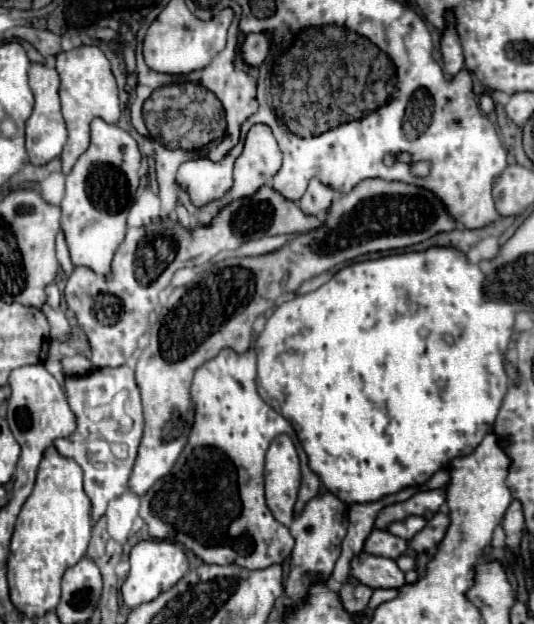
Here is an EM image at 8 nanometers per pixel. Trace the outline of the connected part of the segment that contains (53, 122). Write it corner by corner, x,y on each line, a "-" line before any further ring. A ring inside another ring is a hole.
32,63
28,77
30,77
30,89
34,93
36,105
34,105
32,117
26,121
26,151
28,151
30,163
44,165
44,163
52,161
54,157
58,157
66,143
66,125
64,125
64,117
60,113
60,99
58,99
60,77
58,77
56,69
46,67
42,63

